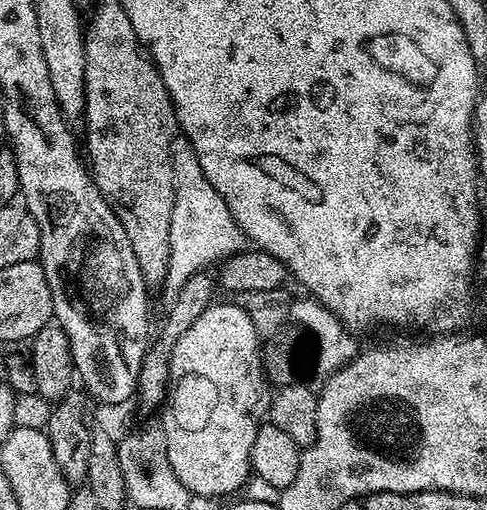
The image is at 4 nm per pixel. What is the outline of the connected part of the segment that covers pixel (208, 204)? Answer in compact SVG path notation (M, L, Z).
M185 136L175 138L170 146L170 163L174 177L174 203L172 204L172 236L170 237L170 259L168 260L168 276L164 290L170 296L187 283L194 274L201 274L215 262L240 254L247 249L246 233L236 224L232 212L228 212L228 204L208 184L208 176L204 176L204 168L200 168L200 160Z

